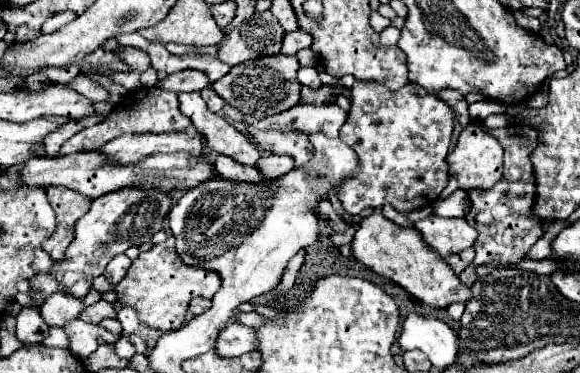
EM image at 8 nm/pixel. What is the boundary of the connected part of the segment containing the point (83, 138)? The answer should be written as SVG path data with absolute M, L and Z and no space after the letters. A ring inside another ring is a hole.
M139 87L135 91L129 91L125 99L113 107L111 115L101 121L99 125L87 127L73 135L63 147L59 149L57 155L73 155L81 151L99 151L105 143L125 135L125 133L153 133L153 131L183 131L187 125L191 125L191 119L181 113L179 109L179 99L177 93L159 89L159 87Z

